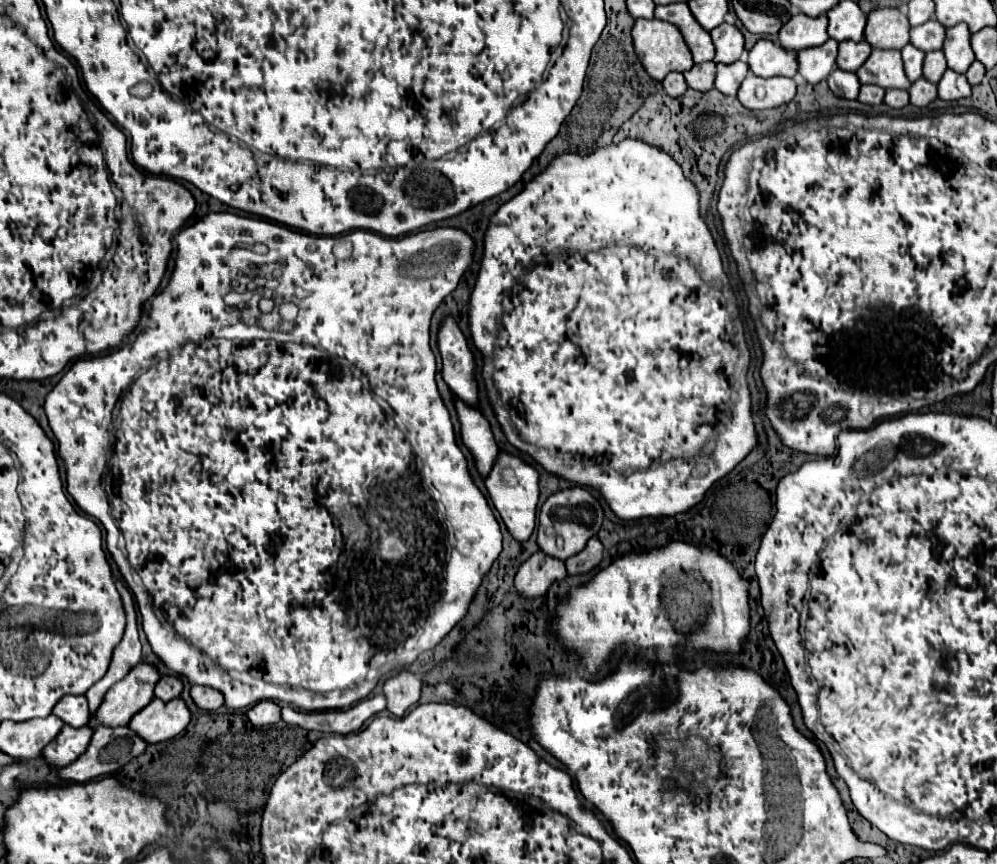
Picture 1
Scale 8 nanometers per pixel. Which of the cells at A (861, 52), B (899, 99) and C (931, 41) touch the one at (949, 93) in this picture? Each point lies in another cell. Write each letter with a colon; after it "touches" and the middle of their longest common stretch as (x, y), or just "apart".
A: apart
B: apart
C: apart

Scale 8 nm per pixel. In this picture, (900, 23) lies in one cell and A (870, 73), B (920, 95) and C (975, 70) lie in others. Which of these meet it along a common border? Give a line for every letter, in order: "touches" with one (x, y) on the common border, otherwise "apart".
A: touches (886, 50)
B: apart
C: apart

